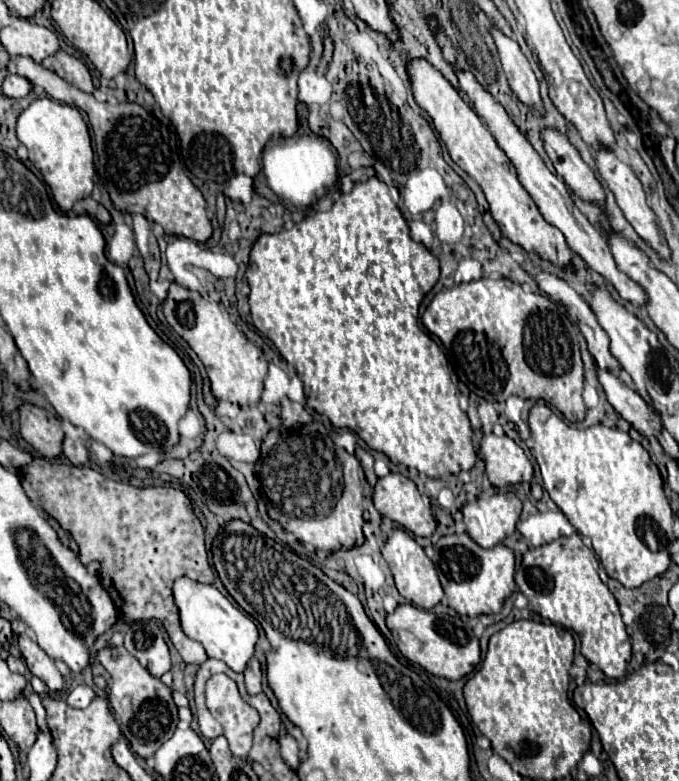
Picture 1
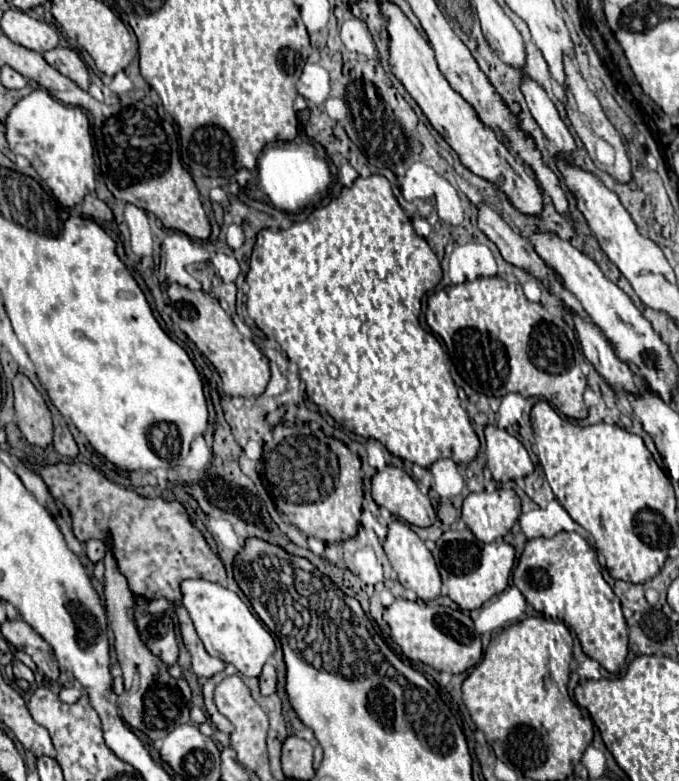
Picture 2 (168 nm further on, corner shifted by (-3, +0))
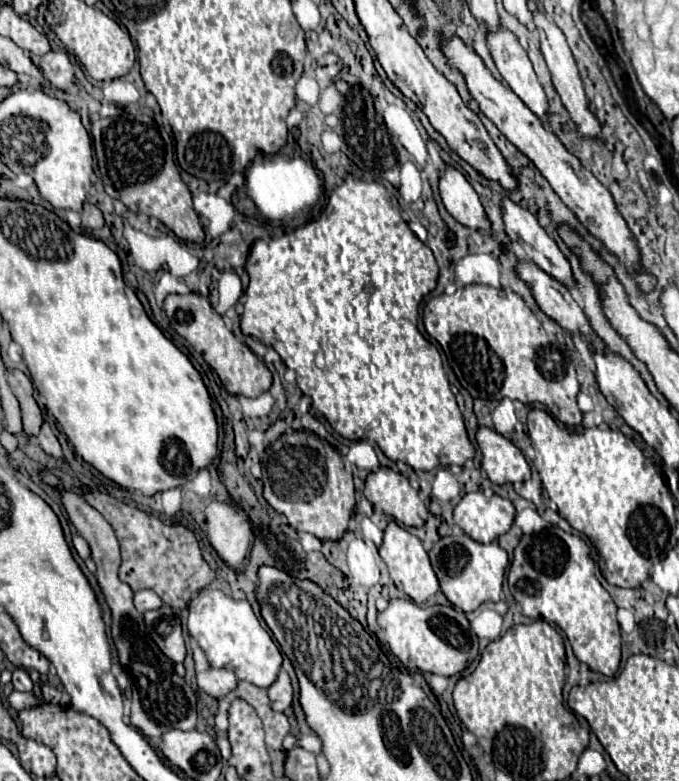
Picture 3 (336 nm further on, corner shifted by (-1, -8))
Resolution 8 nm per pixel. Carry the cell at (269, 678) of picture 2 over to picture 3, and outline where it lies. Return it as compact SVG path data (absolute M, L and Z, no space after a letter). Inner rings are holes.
M281 670L275 684L267 692L269 692L269 698L271 698L271 706L279 712L285 712L293 702L293 686L291 686L289 674L285 670Z

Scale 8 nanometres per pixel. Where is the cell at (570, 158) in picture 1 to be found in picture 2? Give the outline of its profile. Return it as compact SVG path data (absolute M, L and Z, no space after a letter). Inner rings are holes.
M523 78L523 94L527 100L527 106L535 118L535 122L539 124L539 128L543 130L543 134L549 138L549 142L561 152L561 154L571 154L577 146L575 140L569 132L569 128L563 124L563 120L557 114L555 104L549 100L549 96L545 94L545 90L535 84L531 78Z

